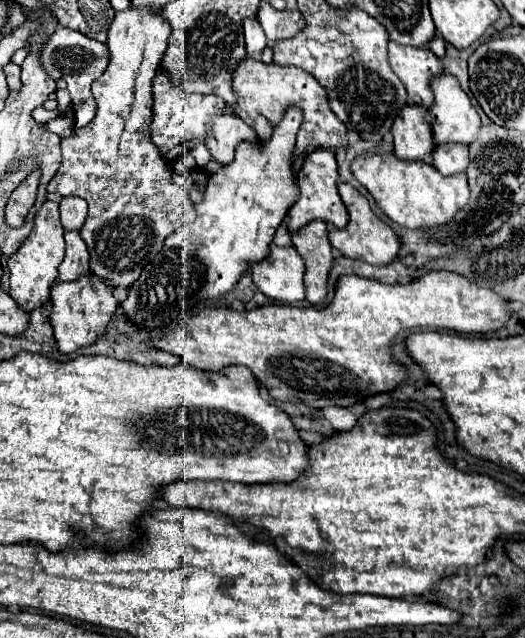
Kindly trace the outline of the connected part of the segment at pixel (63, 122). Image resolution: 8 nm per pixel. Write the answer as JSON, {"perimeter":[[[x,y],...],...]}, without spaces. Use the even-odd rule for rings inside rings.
{"perimeter":[[[66,116],[54,118],[46,125],[51,132],[59,135],[61,138],[70,136],[72,130],[74,129],[73,119]]]}

